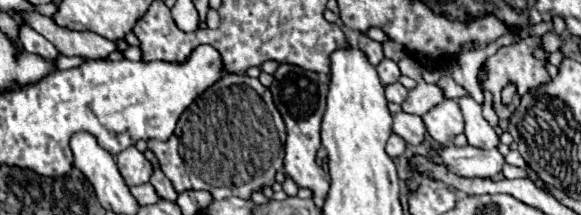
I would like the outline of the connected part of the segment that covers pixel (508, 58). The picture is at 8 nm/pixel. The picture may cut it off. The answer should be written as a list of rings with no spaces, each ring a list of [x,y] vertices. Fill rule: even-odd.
[[[526,36],[526,38],[522,38],[520,42],[516,42],[512,46],[502,46],[494,58],[486,58],[484,60],[482,68],[486,70],[486,80],[480,80],[480,88],[482,88],[482,92],[488,90],[492,94],[492,104],[494,104],[494,110],[496,110],[500,120],[510,120],[512,112],[516,112],[516,108],[520,104],[520,96],[522,94],[530,92],[532,88],[538,88],[540,84],[548,84],[548,80],[552,80],[548,70],[546,70],[548,62],[534,56],[536,48],[542,48],[542,38],[540,36]],[[508,82],[516,82],[518,84],[518,94],[516,94],[514,102],[510,104],[510,108],[502,108],[502,104],[500,104],[500,90]]]

